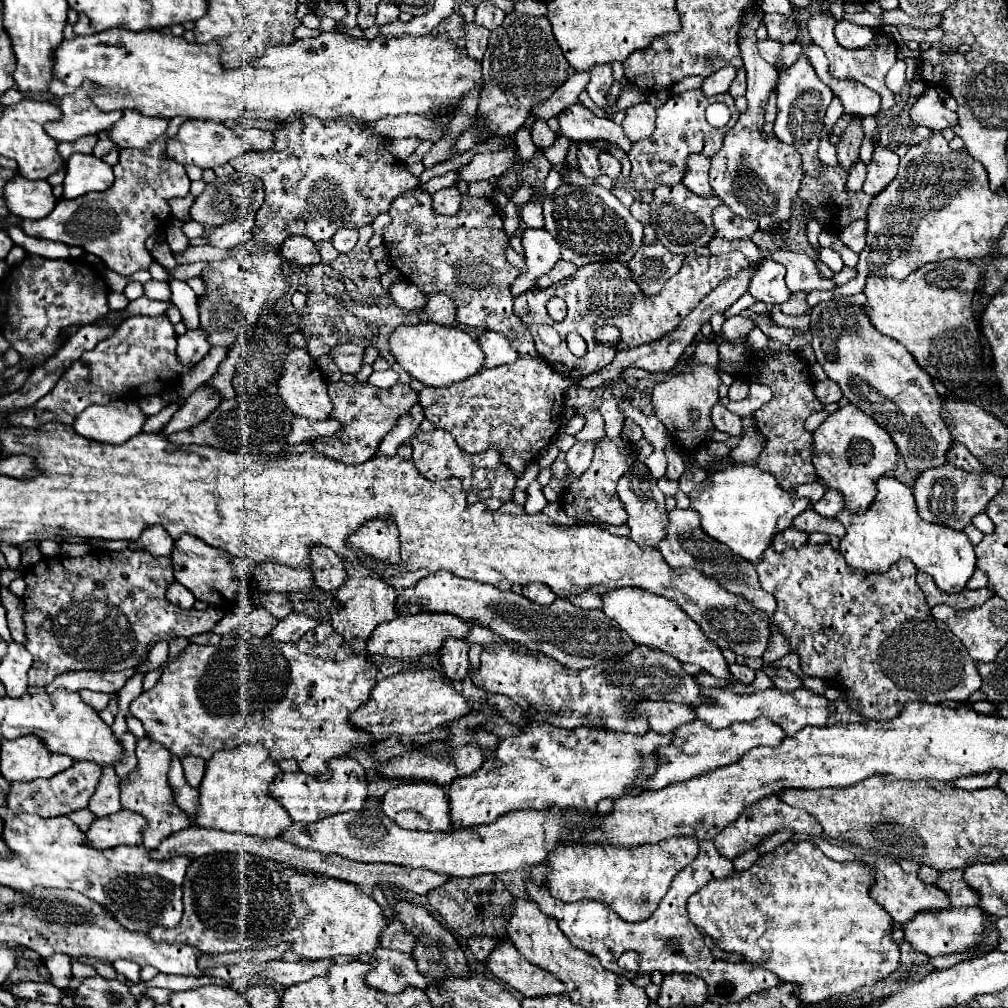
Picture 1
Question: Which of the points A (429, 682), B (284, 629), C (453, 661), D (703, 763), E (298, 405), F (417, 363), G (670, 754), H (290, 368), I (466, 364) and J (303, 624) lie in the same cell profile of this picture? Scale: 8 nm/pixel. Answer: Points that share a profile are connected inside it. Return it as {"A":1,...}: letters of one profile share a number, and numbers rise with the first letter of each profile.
{"A":1,"B":2,"C":3,"D":4,"E":5,"F":6,"G":4,"H":5,"I":6,"J":2}

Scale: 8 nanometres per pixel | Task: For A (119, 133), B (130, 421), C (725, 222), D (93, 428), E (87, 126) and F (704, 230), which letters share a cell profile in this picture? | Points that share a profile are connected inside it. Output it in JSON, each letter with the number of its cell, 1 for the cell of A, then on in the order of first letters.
{"A":1,"B":2,"C":3,"D":2,"E":4,"F":5}

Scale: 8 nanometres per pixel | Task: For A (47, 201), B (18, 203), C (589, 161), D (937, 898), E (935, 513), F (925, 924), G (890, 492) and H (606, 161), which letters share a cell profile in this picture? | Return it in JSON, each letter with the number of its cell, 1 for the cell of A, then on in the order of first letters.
{"A":1,"B":1,"C":2,"D":3,"E":4,"F":5,"G":6,"H":7}

